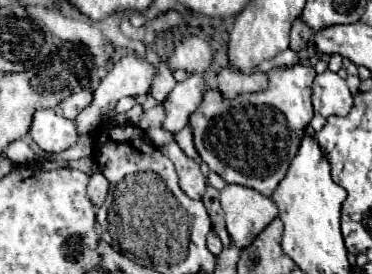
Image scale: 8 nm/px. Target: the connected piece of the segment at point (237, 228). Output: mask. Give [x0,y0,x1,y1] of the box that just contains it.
[221,185,279,249]

